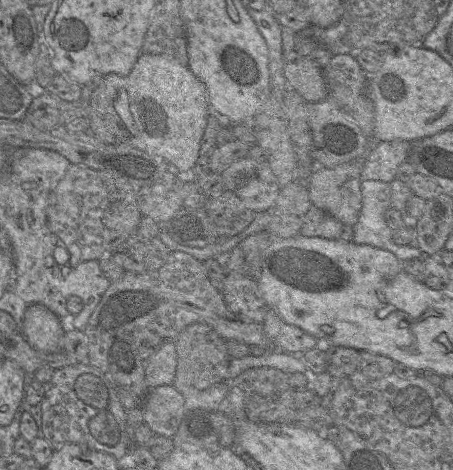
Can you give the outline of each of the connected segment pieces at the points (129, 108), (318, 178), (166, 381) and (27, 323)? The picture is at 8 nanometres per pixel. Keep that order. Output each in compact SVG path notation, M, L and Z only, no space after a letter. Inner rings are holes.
M142 53L130 74L110 75L104 80L103 93L99 93L98 103L90 105L111 114L126 131L126 141L129 144L150 157L165 159L175 166L179 173L191 173L199 156L200 141L207 123L208 102L203 83L190 69L171 57Z
M368 139L367 147L355 158L334 167L319 167L313 171L306 182L311 204L335 217L343 224L353 226L359 218L362 207L361 172L374 143L373 140Z
M164 340L145 362L145 382L148 390L161 385L173 385L177 367L175 340Z
M42 304L26 308L21 332L36 350L45 353L63 351L63 329L60 318Z

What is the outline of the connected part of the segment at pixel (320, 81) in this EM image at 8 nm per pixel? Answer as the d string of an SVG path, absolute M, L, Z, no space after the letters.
M297 58L285 61L283 75L287 86L306 102L319 102L327 98L323 68L312 59Z

